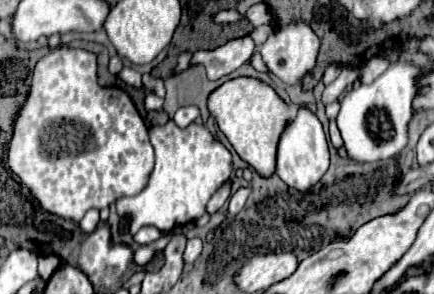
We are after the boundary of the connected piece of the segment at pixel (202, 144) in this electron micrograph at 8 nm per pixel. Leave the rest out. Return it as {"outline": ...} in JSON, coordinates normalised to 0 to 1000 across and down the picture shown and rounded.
{"outline":[[[385,408],[376,429],[348,429],[343,469],[357,503],[357,571],[334,646],[270,680],[270,728],[297,755],[302,796],[329,769],[357,769],[371,789],[389,789],[412,762],[459,748],[472,728],[482,673],[532,599],[528,510],[500,483],[463,415],[412,435],[399,408]]]}

